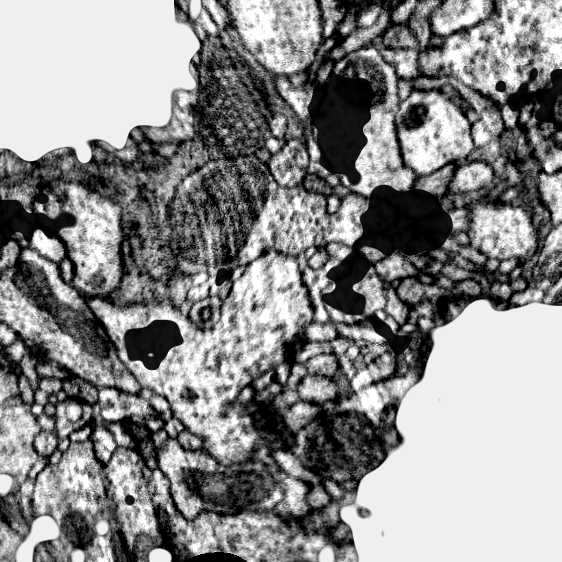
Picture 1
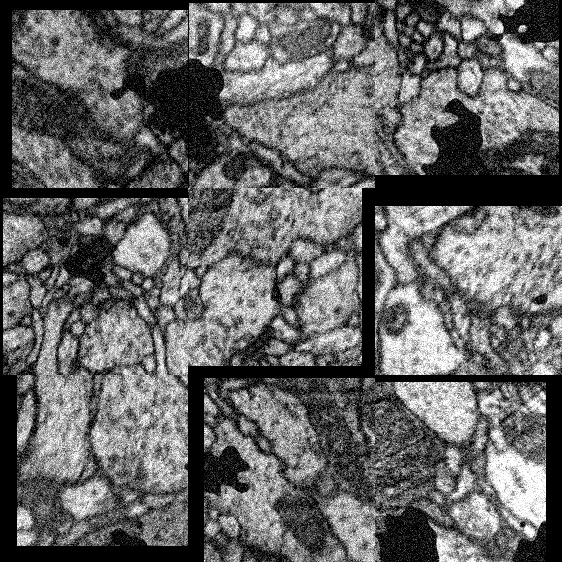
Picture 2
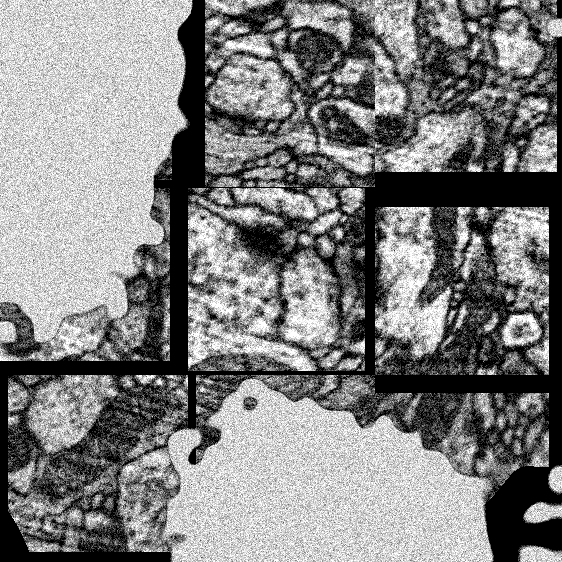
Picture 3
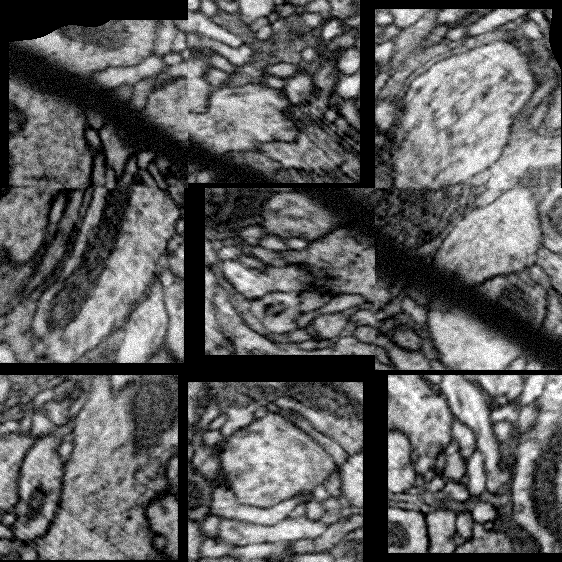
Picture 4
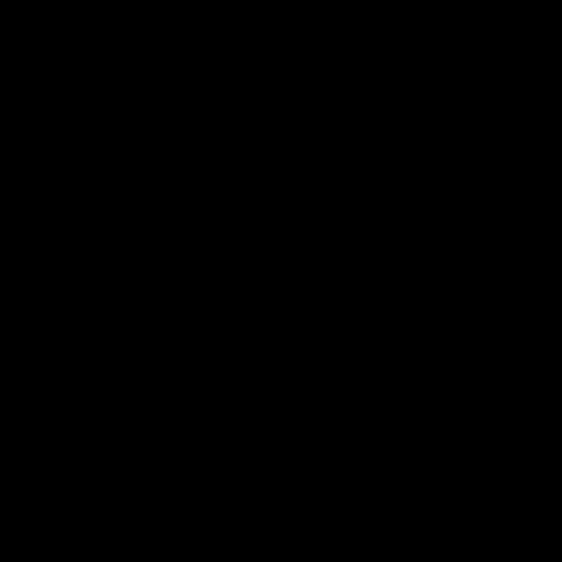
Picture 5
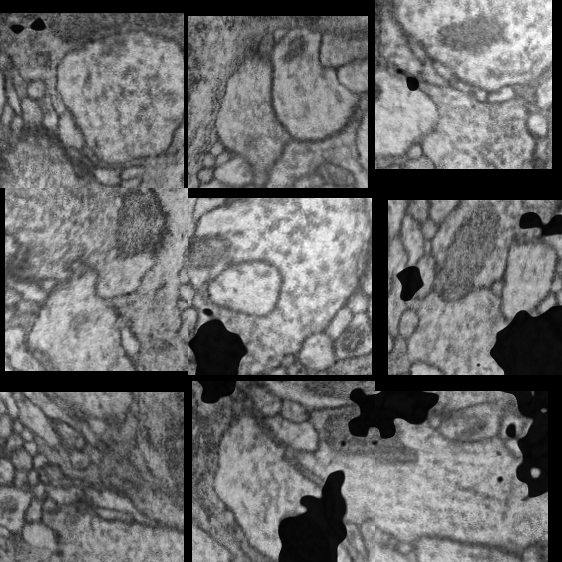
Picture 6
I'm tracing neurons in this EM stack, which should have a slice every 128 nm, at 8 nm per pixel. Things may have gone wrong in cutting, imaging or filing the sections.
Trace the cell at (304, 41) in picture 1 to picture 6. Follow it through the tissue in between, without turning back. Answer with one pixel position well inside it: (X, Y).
(246, 119)

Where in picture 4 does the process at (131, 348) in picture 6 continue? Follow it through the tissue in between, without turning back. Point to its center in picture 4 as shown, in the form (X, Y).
(181, 113)

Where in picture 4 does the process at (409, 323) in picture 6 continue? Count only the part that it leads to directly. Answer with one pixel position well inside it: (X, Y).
(330, 324)

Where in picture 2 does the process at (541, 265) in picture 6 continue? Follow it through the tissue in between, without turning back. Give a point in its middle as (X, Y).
(145, 247)

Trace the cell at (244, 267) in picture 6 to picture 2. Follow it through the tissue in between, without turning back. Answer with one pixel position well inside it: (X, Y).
(189, 361)

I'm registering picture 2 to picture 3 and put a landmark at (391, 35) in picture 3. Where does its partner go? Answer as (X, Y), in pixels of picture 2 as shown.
(249, 120)

